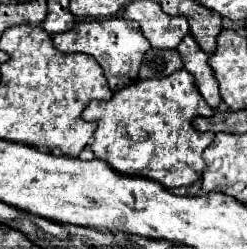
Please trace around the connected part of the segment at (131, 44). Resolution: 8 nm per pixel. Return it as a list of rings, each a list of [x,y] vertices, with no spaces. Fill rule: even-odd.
[[[109,18],[109,20],[91,20],[91,22],[77,22],[73,30],[61,32],[53,36],[53,46],[61,52],[83,52],[101,64],[107,84],[113,92],[119,92],[137,82],[137,72],[143,60],[143,54],[151,48],[147,38],[141,34],[139,24],[125,18]]]

